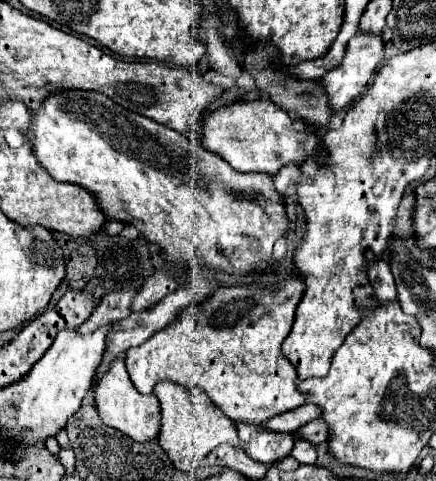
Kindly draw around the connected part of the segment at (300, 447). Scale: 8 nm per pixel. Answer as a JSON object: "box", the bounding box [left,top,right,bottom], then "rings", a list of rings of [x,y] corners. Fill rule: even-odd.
{"box":[292,438,316,464],"rings":[[[300,438],[296,440],[294,448],[292,448],[292,456],[300,462],[300,464],[316,464],[316,448],[310,446],[308,440]]]}

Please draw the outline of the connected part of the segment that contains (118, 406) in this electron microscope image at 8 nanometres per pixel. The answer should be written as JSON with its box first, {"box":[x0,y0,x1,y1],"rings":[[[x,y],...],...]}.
{"box":[94,356,160,442],"rings":[[[118,356],[116,360],[110,362],[108,370],[102,374],[102,378],[96,382],[94,388],[94,400],[98,414],[106,426],[112,426],[128,436],[132,436],[138,442],[146,440],[156,440],[158,430],[160,430],[160,404],[154,394],[140,394],[124,366],[124,358]]]}

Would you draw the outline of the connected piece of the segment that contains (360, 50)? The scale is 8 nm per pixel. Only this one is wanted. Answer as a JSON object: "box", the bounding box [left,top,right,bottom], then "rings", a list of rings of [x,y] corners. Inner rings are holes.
{"box":[322,34,384,110],"rings":[[[356,34],[346,48],[346,56],[342,60],[342,64],[338,68],[334,68],[334,72],[326,74],[322,78],[322,86],[326,88],[326,94],[330,98],[330,104],[334,110],[344,108],[352,98],[356,98],[358,94],[362,94],[370,82],[370,78],[374,76],[374,72],[378,70],[378,66],[384,60],[384,40],[380,34]]]}

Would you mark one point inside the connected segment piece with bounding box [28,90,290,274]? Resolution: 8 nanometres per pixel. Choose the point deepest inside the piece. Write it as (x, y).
(201, 211)

